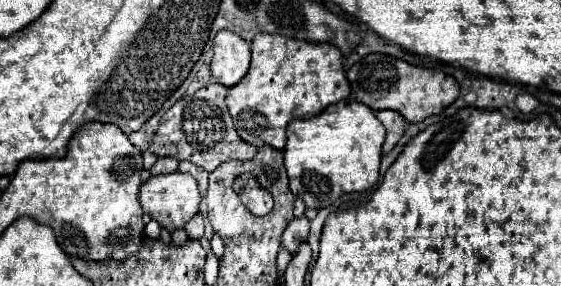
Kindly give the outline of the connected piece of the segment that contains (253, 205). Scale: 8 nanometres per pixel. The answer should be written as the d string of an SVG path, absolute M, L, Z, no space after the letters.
M245 173L234 180L234 191L253 216L265 216L273 208L273 198L267 190L261 188L253 174Z

